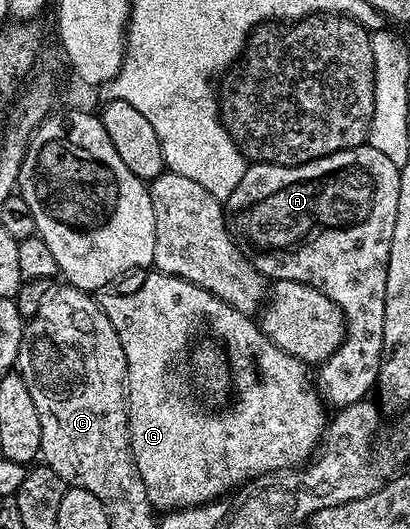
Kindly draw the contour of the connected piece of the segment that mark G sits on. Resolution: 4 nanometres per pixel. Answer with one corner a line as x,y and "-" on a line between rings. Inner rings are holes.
158,270
149,274
153,275
147,276
130,295
109,295
103,299
103,306
123,345
129,404
129,444
153,508
168,513
181,511
185,507
201,507
220,500
228,491
236,492
250,479
308,464
327,426
327,407
311,378
310,368
300,359
276,347
250,316
227,305
227,301
215,297
207,289
178,275
165,275
-
200,327
206,327
215,338
221,339
220,346
227,356
231,387
237,390
237,400
230,411
204,411
193,396
188,377
181,372
181,358
188,353
189,342
196,337

